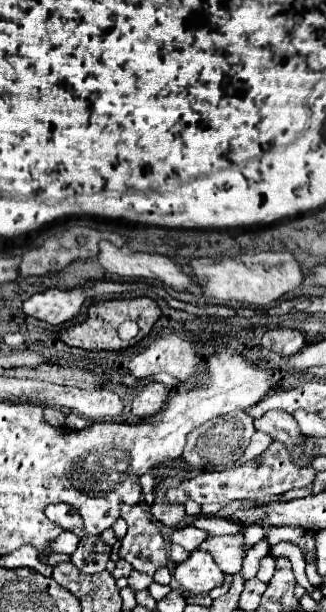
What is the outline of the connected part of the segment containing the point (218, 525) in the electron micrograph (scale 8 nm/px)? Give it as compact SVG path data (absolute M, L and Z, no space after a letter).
M197 515L191 525L209 531L211 535L227 535L227 533L243 533L245 529L237 523L229 523L227 519L221 517L205 517L205 515Z

